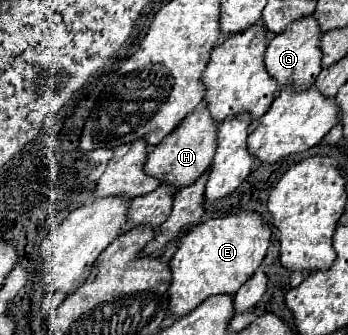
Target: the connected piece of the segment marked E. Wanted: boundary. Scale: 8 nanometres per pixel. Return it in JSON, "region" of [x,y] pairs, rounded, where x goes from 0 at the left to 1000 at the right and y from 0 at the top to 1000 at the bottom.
{"region":[[[687,633],[635,645],[555,675],[514,716],[514,740],[491,770],[486,848],[486,937],[503,949],[537,943],[578,901],[624,878],[675,878],[750,794],[779,728],[779,681],[733,633]]]}

